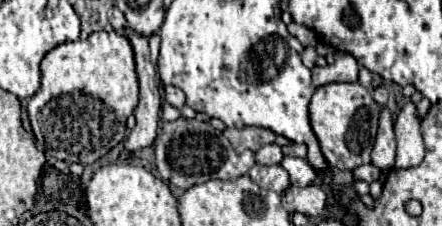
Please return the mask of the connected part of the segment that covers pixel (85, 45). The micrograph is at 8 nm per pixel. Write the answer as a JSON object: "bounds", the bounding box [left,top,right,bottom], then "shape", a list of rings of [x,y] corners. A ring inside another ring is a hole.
{"bounds":[27,32,139,164],"shape":[[[93,32],[85,40],[65,42],[53,48],[41,62],[41,88],[31,96],[27,114],[35,142],[41,140],[45,154],[67,164],[93,164],[125,138],[125,120],[139,100],[133,48],[117,32]]]}

